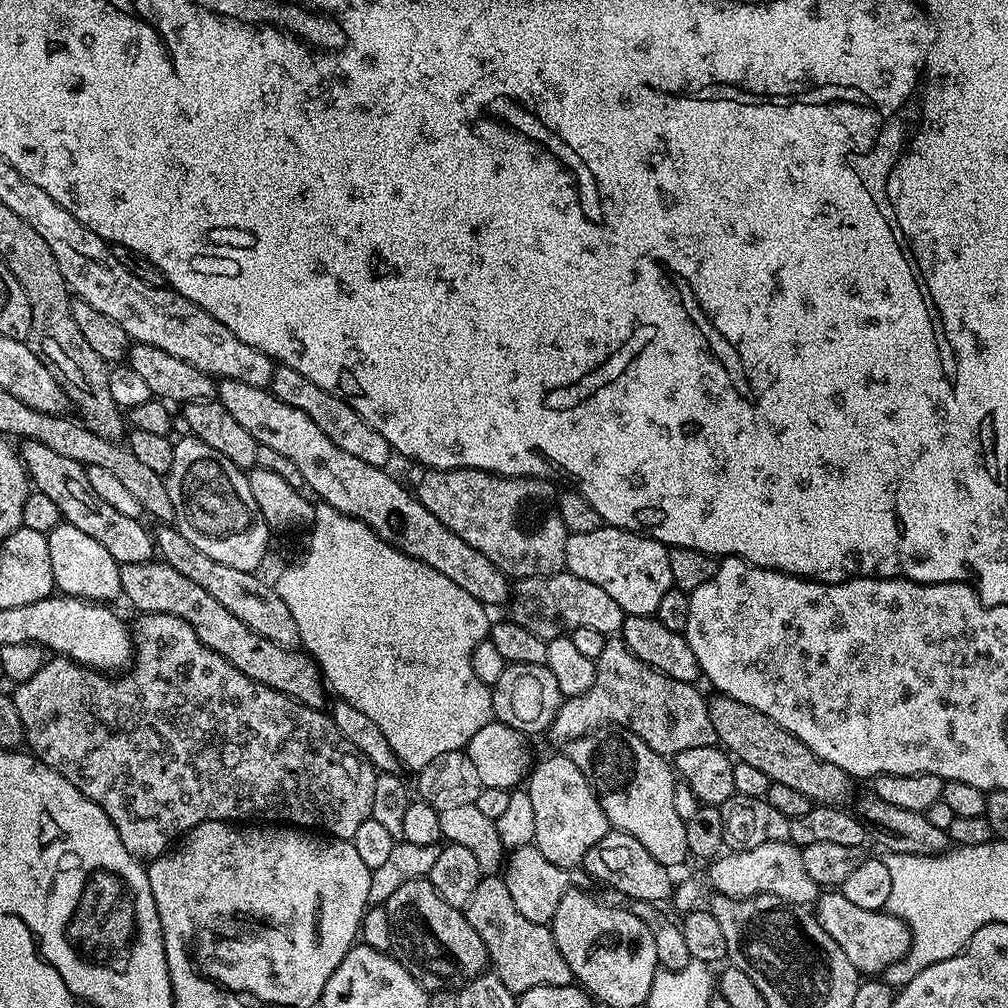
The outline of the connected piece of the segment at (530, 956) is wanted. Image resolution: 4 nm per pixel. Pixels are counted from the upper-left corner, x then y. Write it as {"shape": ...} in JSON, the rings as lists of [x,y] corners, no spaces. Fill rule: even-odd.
{"shape":[[[485,875],[478,882],[478,890],[474,890],[474,898],[470,898],[466,909],[470,926],[482,938],[488,951],[488,963],[506,990],[517,994],[526,990],[534,990],[534,986],[566,986],[573,983],[574,977],[566,958],[562,958],[562,950],[558,950],[558,942],[554,942],[554,934],[548,924],[530,922],[514,906],[514,901],[507,890],[507,882],[499,875]]]}

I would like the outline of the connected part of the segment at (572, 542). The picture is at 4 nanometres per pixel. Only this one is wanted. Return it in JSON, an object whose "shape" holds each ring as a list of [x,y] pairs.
{"shape":[[[601,526],[589,532],[574,532],[566,542],[564,566],[578,578],[602,586],[618,606],[629,616],[651,616],[658,610],[658,602],[673,588],[670,574],[669,547],[639,532]]]}

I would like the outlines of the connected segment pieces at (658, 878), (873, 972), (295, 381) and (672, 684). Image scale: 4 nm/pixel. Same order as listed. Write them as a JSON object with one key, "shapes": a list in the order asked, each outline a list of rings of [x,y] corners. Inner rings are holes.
{"shapes":[[[[609,830],[602,838],[602,842],[590,846],[582,868],[583,871],[588,871],[598,883],[628,896],[629,901],[659,902],[658,900],[664,900],[667,896],[669,899],[674,892],[673,873],[670,869],[662,862],[658,862],[658,858],[654,858],[654,854],[650,854],[650,850],[646,850],[646,846],[638,842],[638,838],[625,832]]],[[[828,890],[817,895],[814,901],[814,915],[822,930],[826,930],[826,934],[830,934],[830,938],[834,938],[838,946],[842,946],[842,954],[850,958],[856,971],[868,978],[887,973],[889,967],[903,960],[912,945],[912,931],[902,918],[887,910],[862,910],[838,890]]],[[[283,366],[277,367],[272,374],[270,390],[278,399],[286,402],[286,406],[302,410],[302,414],[311,418],[322,430],[322,434],[326,434],[326,438],[330,438],[334,446],[346,450],[346,454],[354,454],[354,458],[362,458],[362,462],[375,468],[389,467],[390,449],[386,438],[382,438],[382,434],[378,434],[378,430],[374,430],[374,426],[365,422],[342,398],[322,390],[322,386],[314,386],[314,382],[306,378],[306,374],[298,374],[298,370],[290,370]]],[[[619,638],[605,639],[602,654],[595,662],[596,684],[590,686],[586,694],[569,696],[561,703],[554,722],[548,727],[547,739],[564,746],[595,728],[615,726],[638,734],[650,750],[665,758],[675,757],[682,750],[694,750],[694,746],[717,743],[714,722],[710,722],[708,713],[708,700],[696,684],[678,682],[654,670]]]]}

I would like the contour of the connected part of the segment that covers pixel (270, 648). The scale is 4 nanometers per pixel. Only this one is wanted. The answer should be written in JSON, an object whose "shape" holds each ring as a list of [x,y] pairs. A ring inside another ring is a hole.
{"shape":[[[153,558],[141,564],[120,565],[120,591],[123,599],[128,599],[137,613],[174,614],[182,618],[198,634],[198,638],[210,650],[222,654],[230,666],[242,670],[251,680],[273,688],[275,692],[286,694],[311,708],[323,709],[326,681],[316,661],[303,650],[283,648],[250,630],[242,618],[234,618],[222,602],[218,602],[198,582],[190,582],[183,574],[178,574],[174,566]]]}

